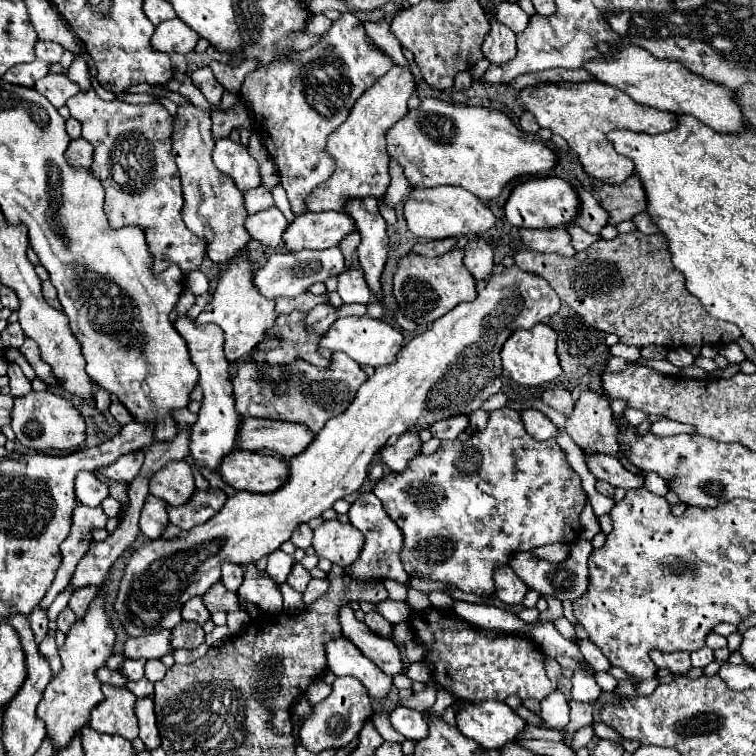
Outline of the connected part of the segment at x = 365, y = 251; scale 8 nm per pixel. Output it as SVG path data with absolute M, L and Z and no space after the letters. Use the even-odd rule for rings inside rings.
M375 197L349 201L349 205L345 205L345 211L355 219L361 235L361 245L357 247L357 253L359 253L359 263L365 271L365 279L373 295L381 299L379 277L387 259L387 245L389 245L387 223L377 209Z

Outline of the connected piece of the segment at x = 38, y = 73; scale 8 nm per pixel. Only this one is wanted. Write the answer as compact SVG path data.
M33 61L33 63L21 63L21 65L15 65L13 69L9 69L5 73L5 81L7 83L13 83L13 85L21 85L21 87L33 87L37 79L45 77L49 73L49 67L51 63L47 61Z

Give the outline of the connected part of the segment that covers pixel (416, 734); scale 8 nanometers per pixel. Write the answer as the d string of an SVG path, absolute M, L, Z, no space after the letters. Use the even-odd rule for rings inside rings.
M397 707L391 711L391 725L399 731L405 739L421 741L427 737L427 721L423 715L409 707Z

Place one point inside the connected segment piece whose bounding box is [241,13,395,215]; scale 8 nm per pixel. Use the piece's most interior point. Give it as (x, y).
(297, 101)

